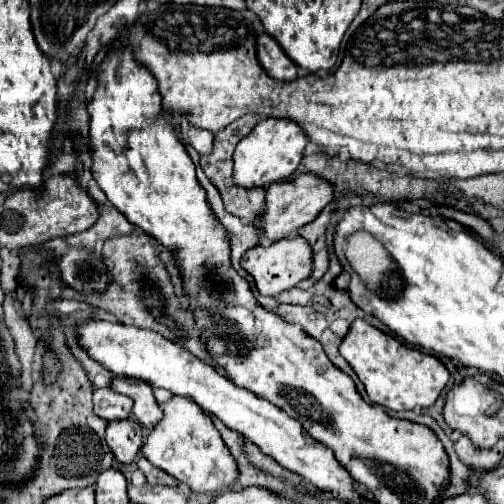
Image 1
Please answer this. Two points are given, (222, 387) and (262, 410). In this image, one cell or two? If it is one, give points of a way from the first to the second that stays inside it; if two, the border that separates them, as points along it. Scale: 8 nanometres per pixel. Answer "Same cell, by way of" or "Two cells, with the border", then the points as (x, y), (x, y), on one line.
Same cell, by way of (242, 396)

